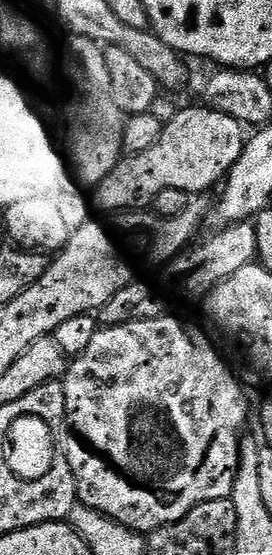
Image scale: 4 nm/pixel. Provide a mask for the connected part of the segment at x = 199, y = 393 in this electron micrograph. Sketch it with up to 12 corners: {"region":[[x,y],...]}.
{"region":[[169,314],[67,365],[79,503],[151,534],[232,495],[248,400]]}

